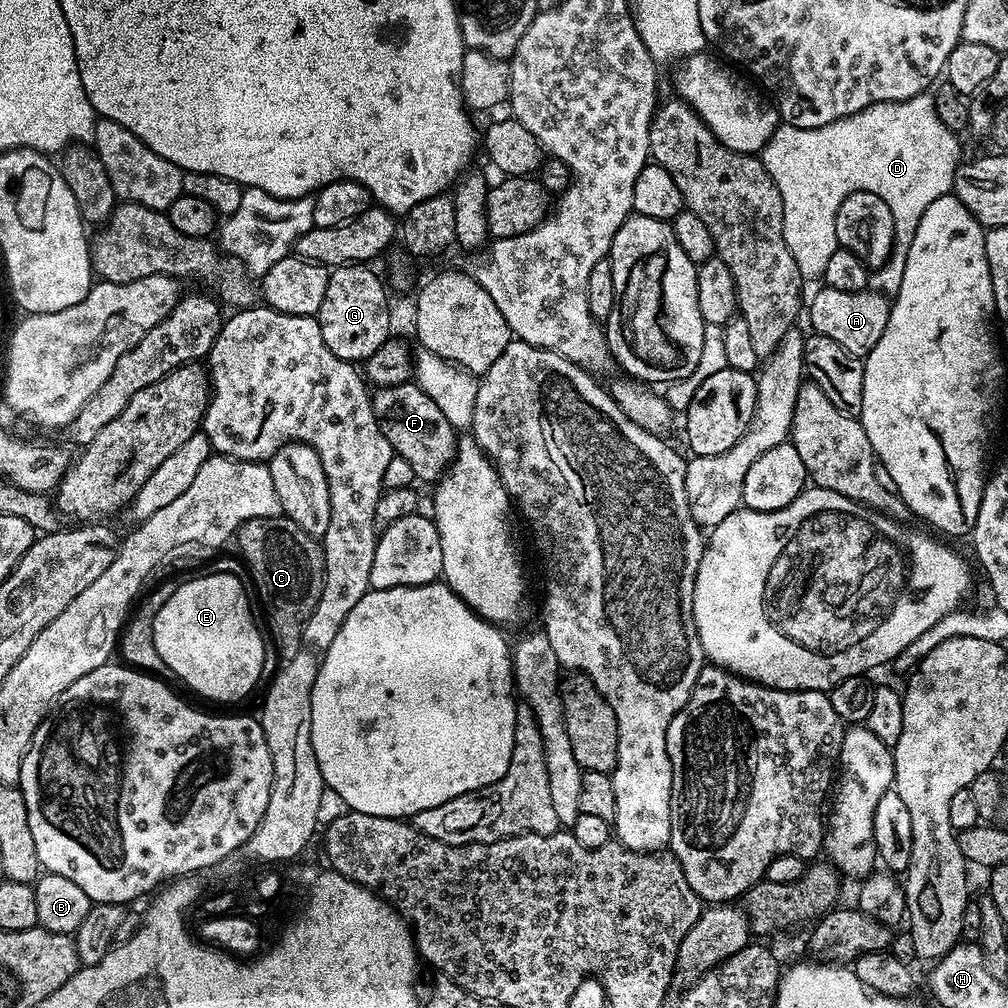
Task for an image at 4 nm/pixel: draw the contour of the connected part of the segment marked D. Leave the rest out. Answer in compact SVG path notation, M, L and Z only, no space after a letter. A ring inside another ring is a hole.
M920 92L914 98L898 102L871 104L866 106L866 110L817 128L799 128L781 122L774 130L774 134L770 134L766 146L758 155L766 166L774 186L778 186L778 194L782 194L786 246L795 249L796 244L812 244L816 236L808 232L808 228L833 223L832 180L840 180L841 197L855 192L878 194L878 198L882 198L882 202L890 206L890 214L894 214L894 242L886 263L869 273L867 289L880 296L894 298L902 284L902 270L906 270L906 254L910 250L910 242L914 242L914 230L918 230L922 214L926 214L930 202L952 192L952 179L962 163L960 139L957 133L945 126L942 118L938 118L935 95L928 92Z

